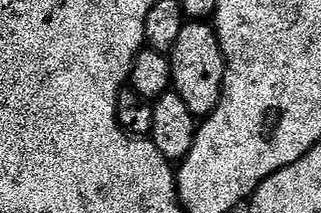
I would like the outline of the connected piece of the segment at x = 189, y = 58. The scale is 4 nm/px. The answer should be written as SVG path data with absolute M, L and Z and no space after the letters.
M204 20L189 21L178 36L178 44L170 55L172 60L172 85L175 93L186 100L186 106L197 119L203 120L216 111L224 94L224 77L228 75L228 64L216 35L215 25Z

